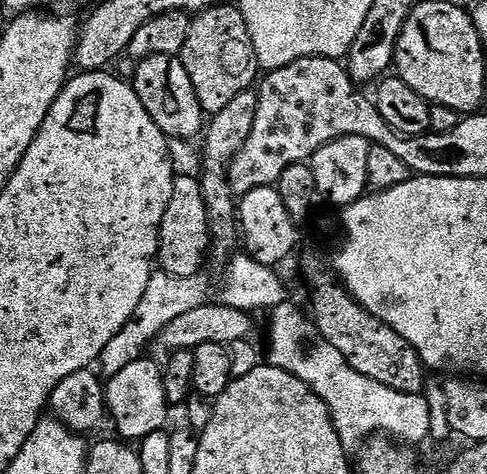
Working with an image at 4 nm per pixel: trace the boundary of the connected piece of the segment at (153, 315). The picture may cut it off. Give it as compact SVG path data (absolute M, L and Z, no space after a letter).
M162 271L152 272L149 287L145 287L145 295L141 295L141 303L137 303L137 311L133 311L129 323L125 323L125 327L121 327L121 331L117 331L109 343L105 343L105 351L101 351L97 362L98 372L104 378L109 378L120 373L124 367L129 367L129 363L144 360L146 353L143 352L146 351L147 344L150 341L152 344L159 333L165 331L173 319L177 319L177 315L185 315L188 311L193 311L193 307L201 307L208 304L208 301L207 285L203 279L178 277Z

